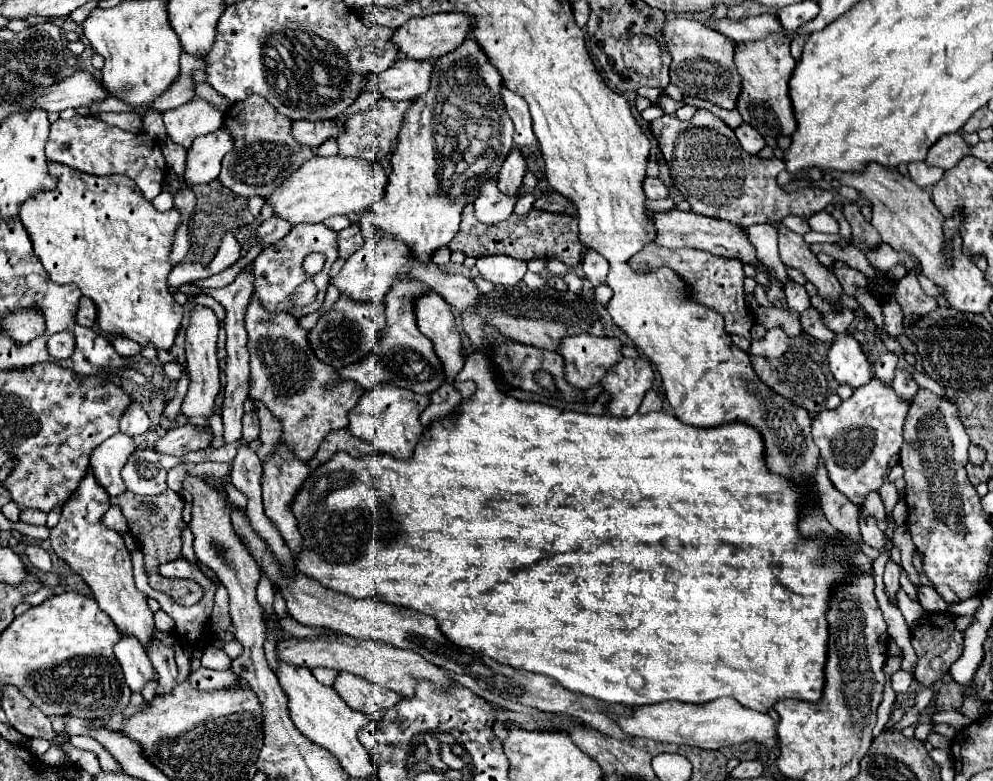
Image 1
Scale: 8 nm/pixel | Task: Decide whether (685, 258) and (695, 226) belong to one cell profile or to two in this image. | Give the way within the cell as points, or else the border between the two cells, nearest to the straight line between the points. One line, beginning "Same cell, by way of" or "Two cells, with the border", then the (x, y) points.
Two cells, with the border (654, 242), (669, 249), (682, 249), (685, 247), (700, 249), (713, 253), (713, 255), (741, 260), (744, 264)

